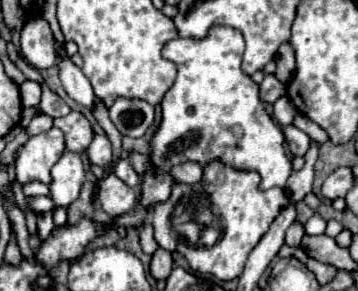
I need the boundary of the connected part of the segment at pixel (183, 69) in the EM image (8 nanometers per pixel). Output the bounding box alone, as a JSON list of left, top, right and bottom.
[116,26,292,226]

